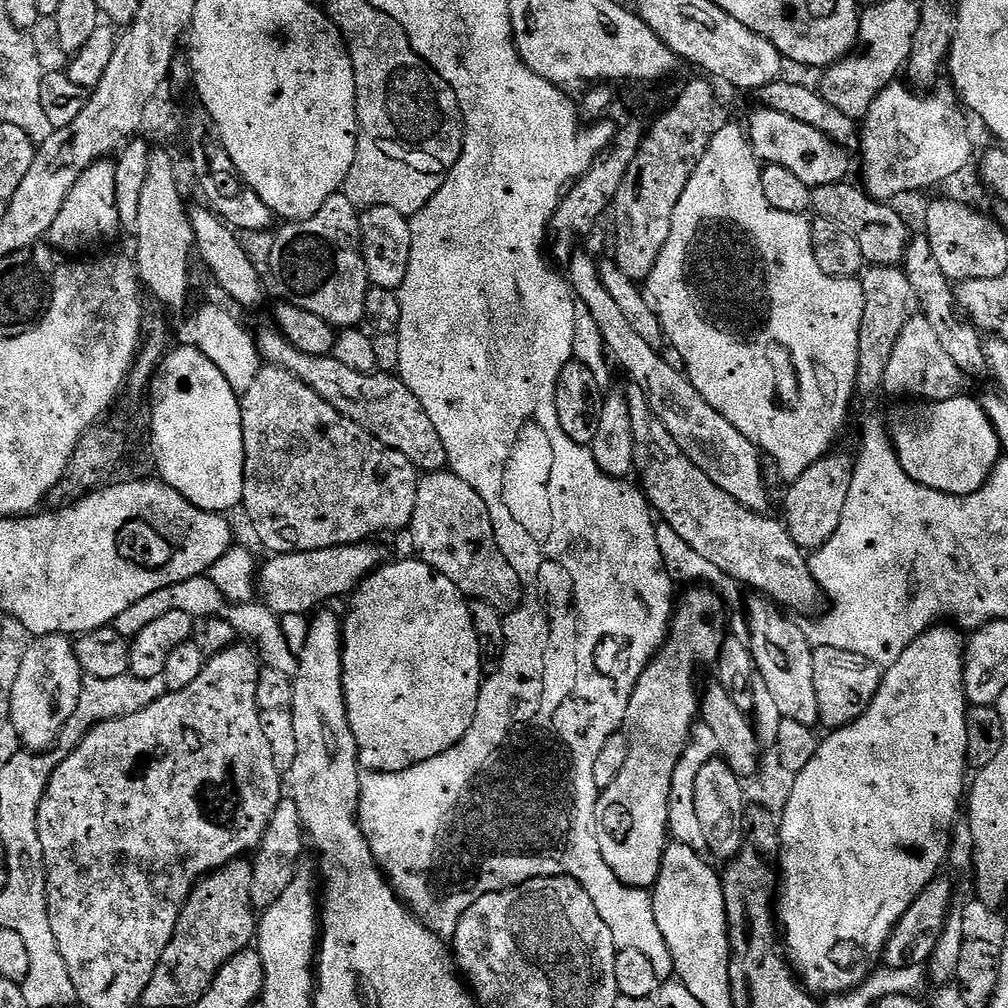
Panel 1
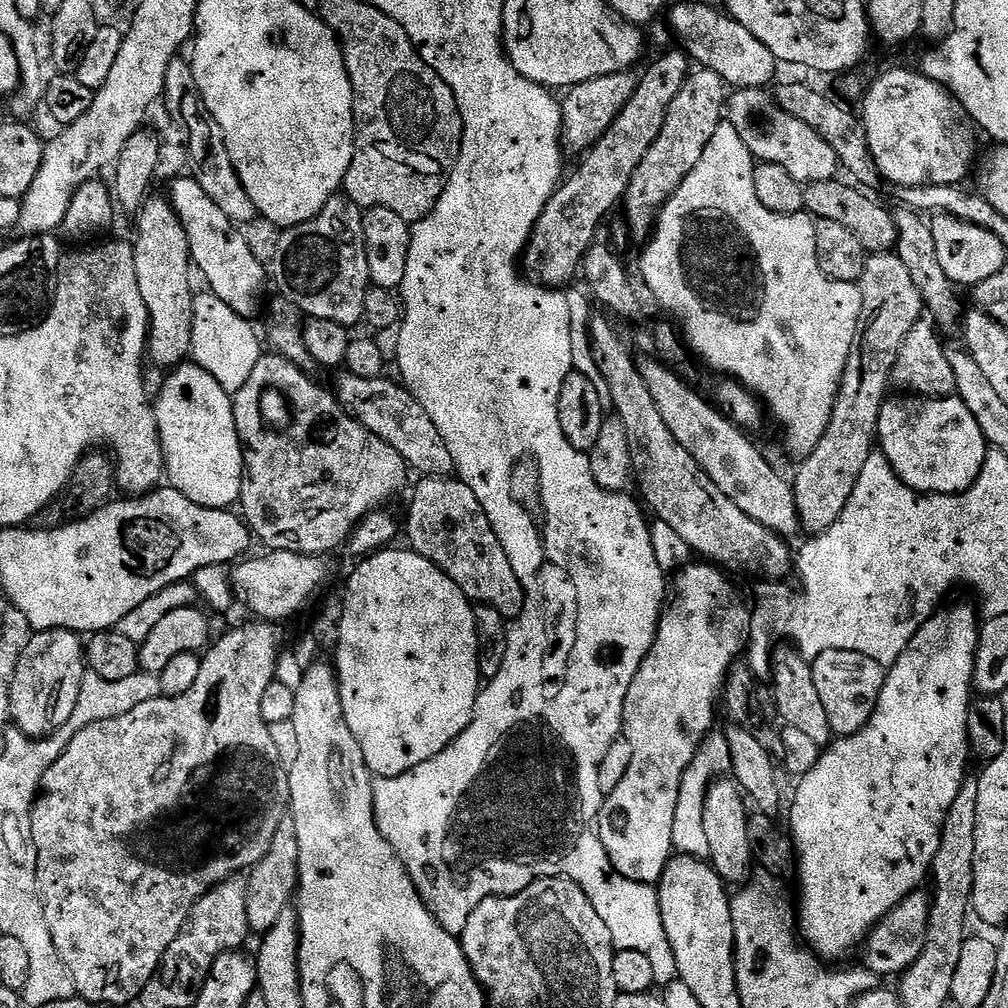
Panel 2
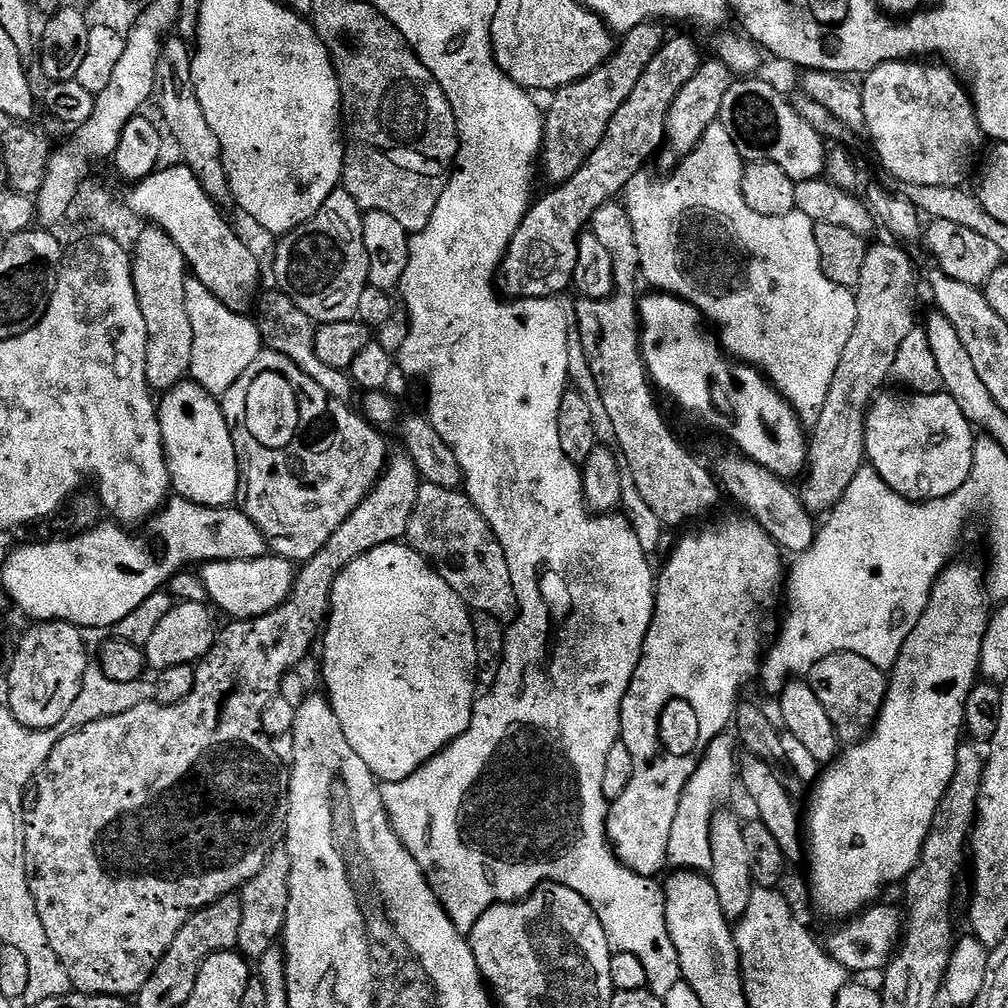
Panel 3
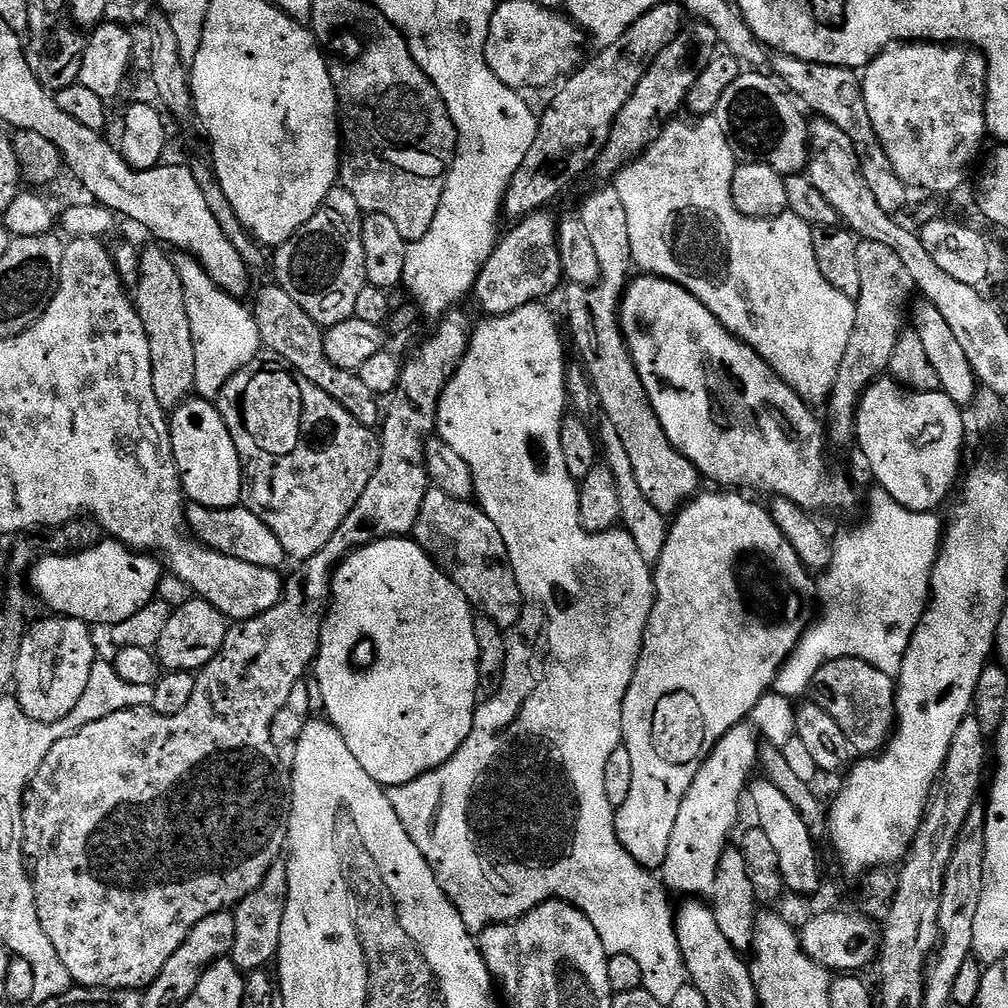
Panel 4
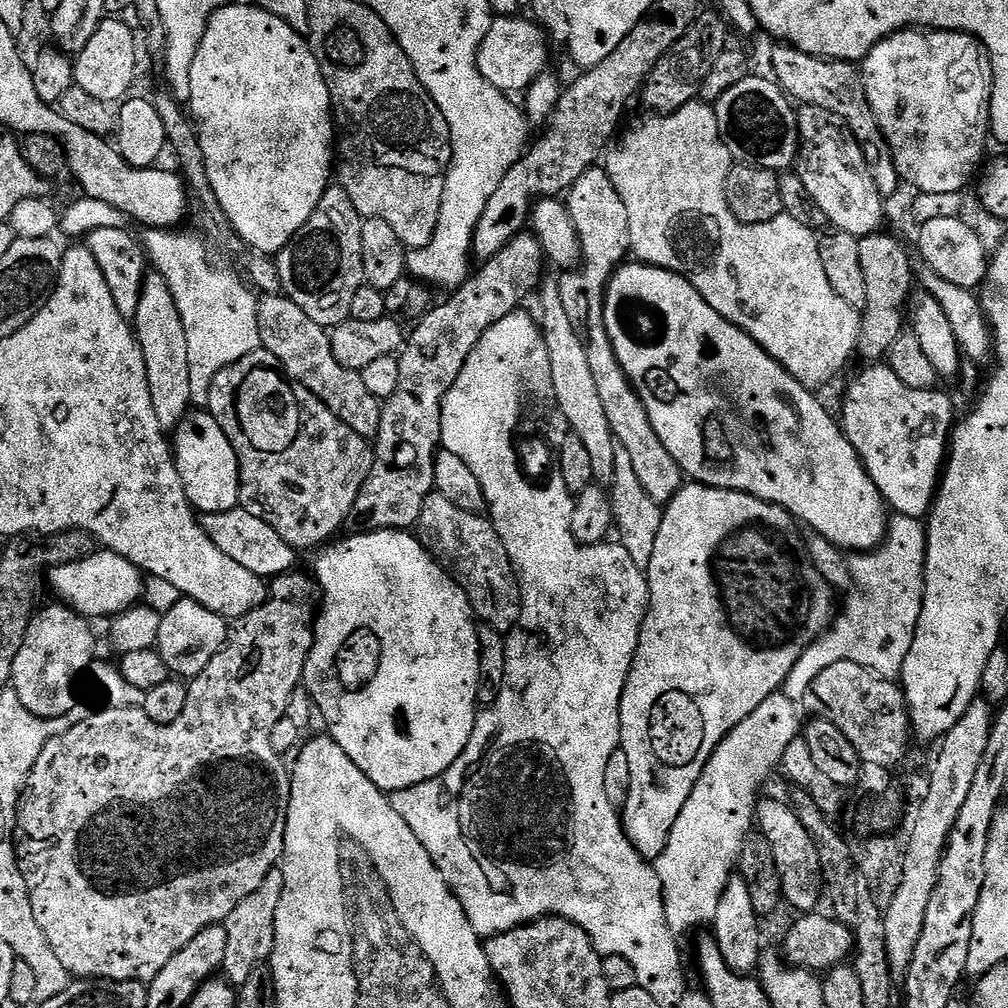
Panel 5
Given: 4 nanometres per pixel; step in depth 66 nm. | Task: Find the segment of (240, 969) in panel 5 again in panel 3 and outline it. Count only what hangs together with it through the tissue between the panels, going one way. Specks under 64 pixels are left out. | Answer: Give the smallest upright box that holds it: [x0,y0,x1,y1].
[236,847,290,962]

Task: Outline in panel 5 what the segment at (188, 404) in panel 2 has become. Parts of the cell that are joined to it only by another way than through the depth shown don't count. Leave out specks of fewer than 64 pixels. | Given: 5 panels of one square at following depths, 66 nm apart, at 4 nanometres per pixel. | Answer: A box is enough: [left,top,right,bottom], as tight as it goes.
[174,410,240,513]

